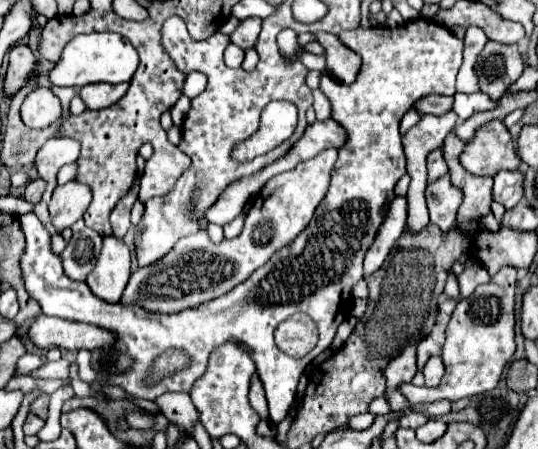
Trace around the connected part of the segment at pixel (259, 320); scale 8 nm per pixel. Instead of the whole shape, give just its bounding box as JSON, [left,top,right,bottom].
[19,17,463,425]

